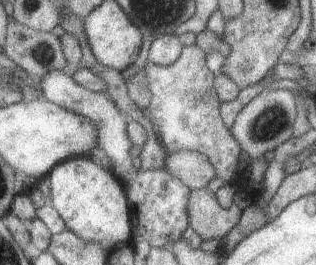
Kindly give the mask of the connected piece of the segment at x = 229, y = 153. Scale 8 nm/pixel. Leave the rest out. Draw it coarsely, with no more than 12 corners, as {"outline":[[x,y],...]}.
{"outline":[[199,46],[145,64],[147,104],[167,154],[209,158],[231,184],[241,146],[219,116]]}

